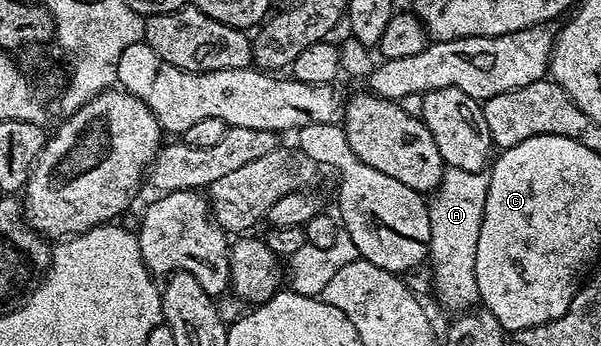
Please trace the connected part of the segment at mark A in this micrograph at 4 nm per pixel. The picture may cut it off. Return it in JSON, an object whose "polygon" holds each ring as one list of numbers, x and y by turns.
{"polygon":[[447,168,439,179,439,187,429,196,431,246,429,265,435,271,435,296,451,311,458,314,476,307,479,300,475,263,477,234,485,214,488,173]]}

